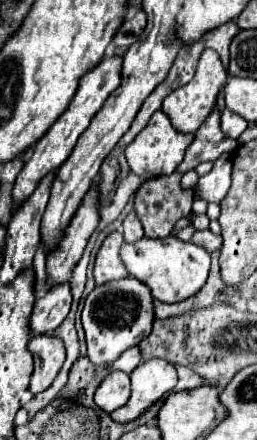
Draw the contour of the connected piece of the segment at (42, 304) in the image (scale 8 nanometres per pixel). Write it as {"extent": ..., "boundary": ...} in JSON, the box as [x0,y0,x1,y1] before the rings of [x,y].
{"extent":[30,283,72,335],"boundary":[[[68,283],[51,287],[45,296],[36,298],[30,315],[30,335],[52,333],[68,315],[72,305],[72,295]]]}

